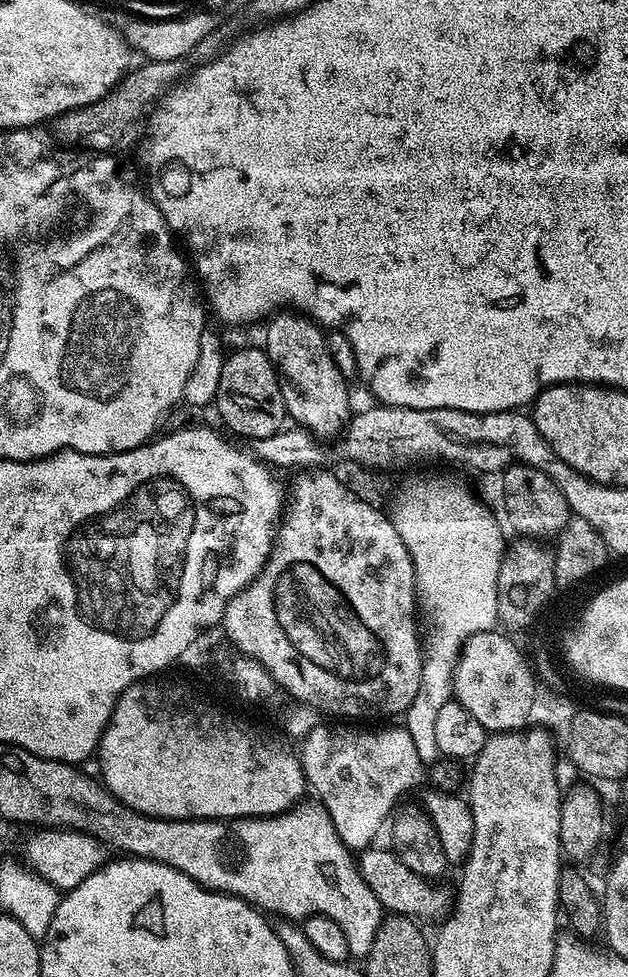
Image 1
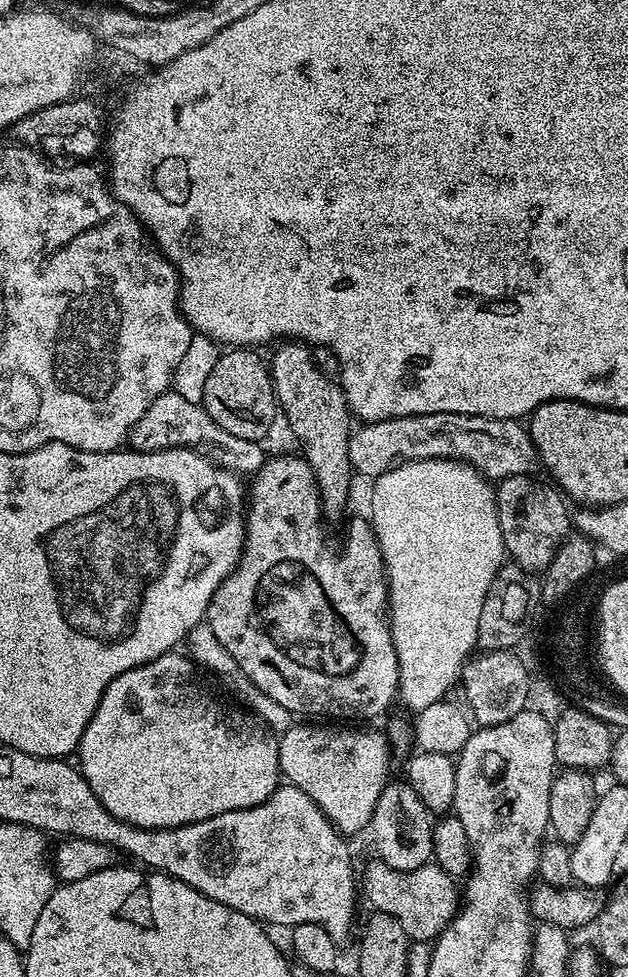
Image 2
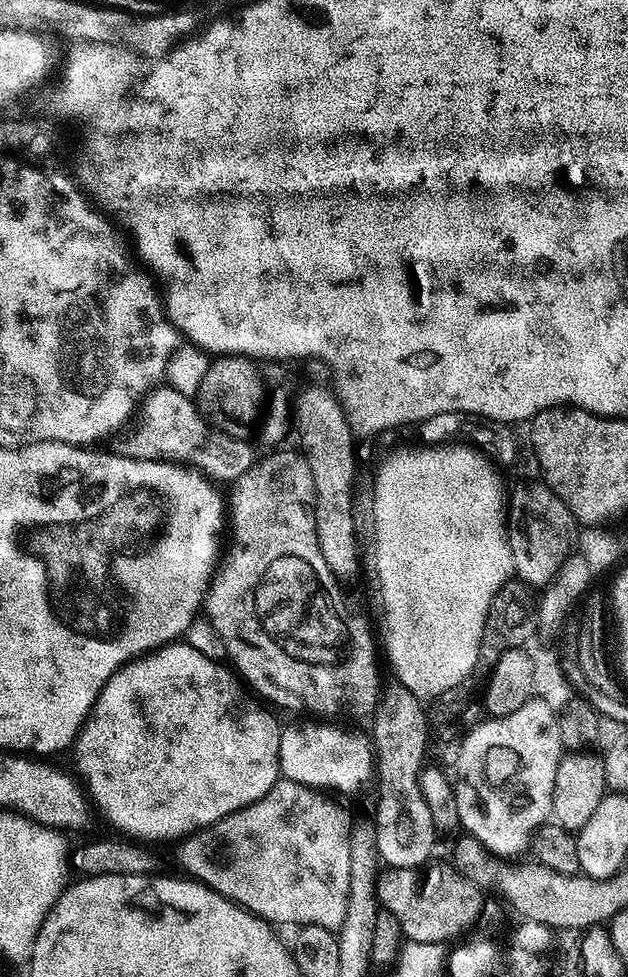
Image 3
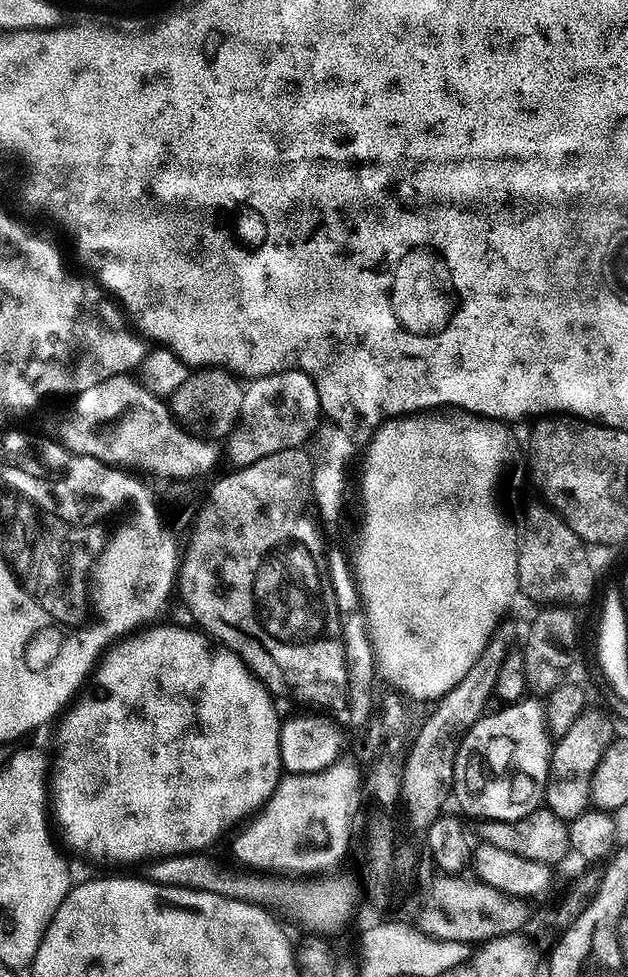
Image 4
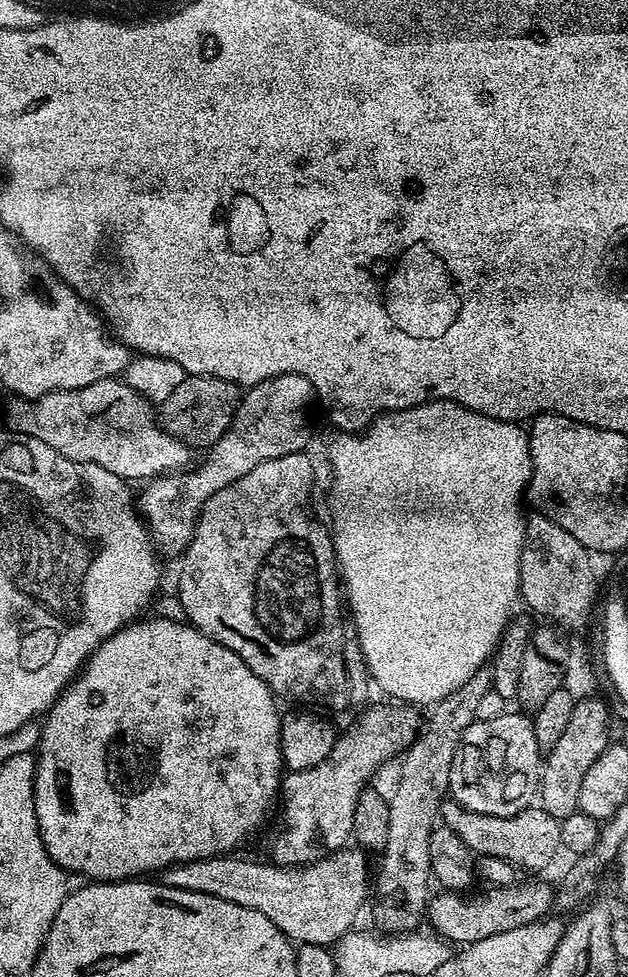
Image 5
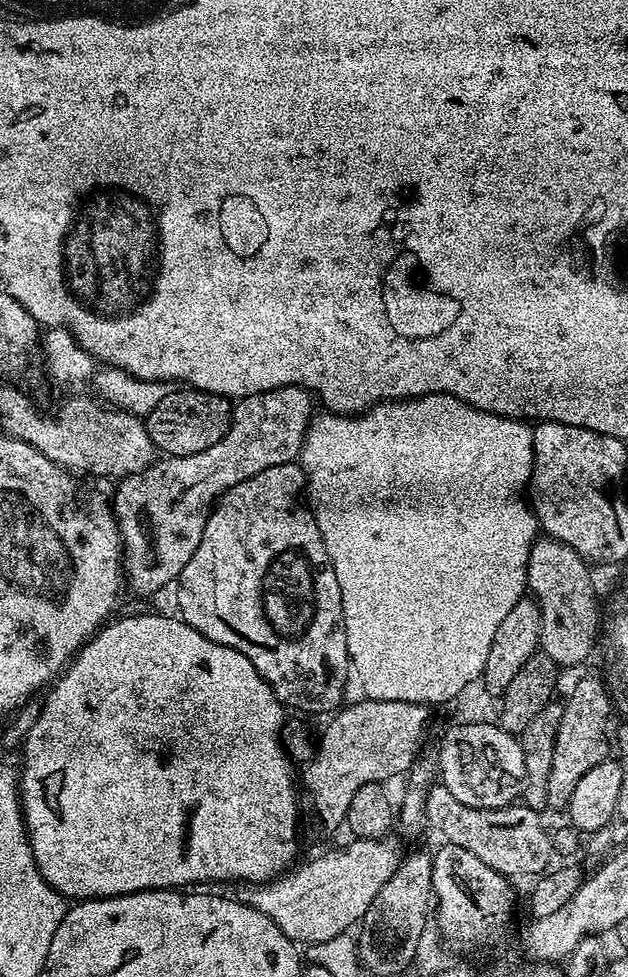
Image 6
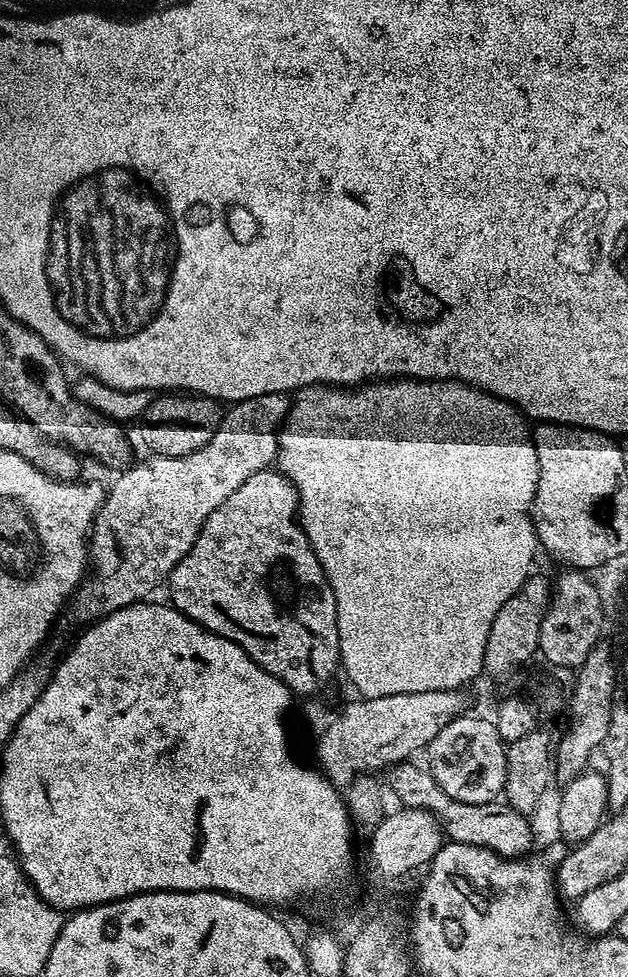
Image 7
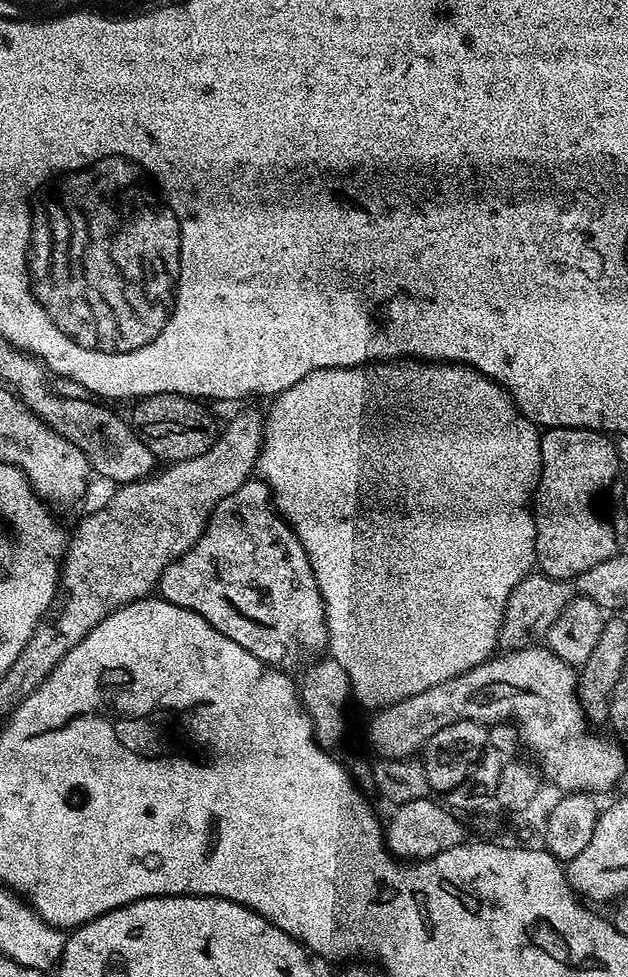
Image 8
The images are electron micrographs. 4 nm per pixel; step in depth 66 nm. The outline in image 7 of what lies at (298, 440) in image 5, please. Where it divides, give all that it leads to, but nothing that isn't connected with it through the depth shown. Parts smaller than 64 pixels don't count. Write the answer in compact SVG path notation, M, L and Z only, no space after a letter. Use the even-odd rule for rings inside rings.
M275 392L274 394L266 394L266 395L258 395L256 398L239 400L236 403L233 403L229 408L231 408L228 412L227 410L223 413L221 417L221 422L219 424L219 430L215 432L214 438L210 438L210 442L206 446L202 446L202 450L194 450L194 454L186 454L185 456L158 456L155 454L145 455L145 460L141 462L141 464L133 463L131 466L125 467L123 471L119 473L120 476L116 481L112 484L112 489L107 489L106 495L103 497L100 511L96 513L96 523L92 525L92 530L90 533L90 575L81 583L80 587L76 589L74 593L74 599L70 604L70 612L72 608L72 612L77 616L80 620L88 620L84 622L95 622L105 616L108 616L111 612L117 612L120 608L125 608L126 606L130 606L131 604L141 603L145 598L151 597L148 596L152 591L155 590L156 587L163 585L165 581L168 579L168 575L172 573L174 570L174 566L178 566L178 562L182 562L182 558L186 558L186 554L191 552L192 547L194 546L194 542L197 538L200 537L200 532L204 528L204 524L210 518L210 514L214 514L214 510L218 510L218 506L222 504L226 500L226 498L230 498L230 495L234 494L236 490L238 490L239 486L242 486L243 482L246 482L247 478L252 477L254 474L258 472L263 472L266 469L269 469L274 463L277 453L279 452L279 429L278 427L287 419L288 411L291 408L291 399L287 393L279 393Z

